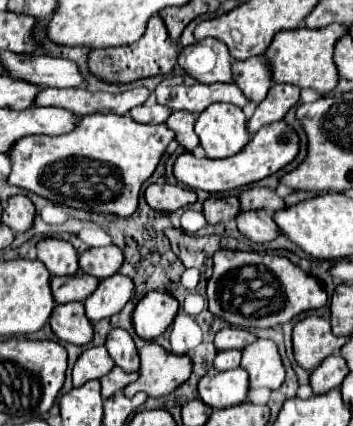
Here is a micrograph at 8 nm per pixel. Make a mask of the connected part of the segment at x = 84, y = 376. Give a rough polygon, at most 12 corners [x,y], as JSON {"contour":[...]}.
{"contour":[[104,346],[84,350],[72,370],[74,386],[114,368]]}

